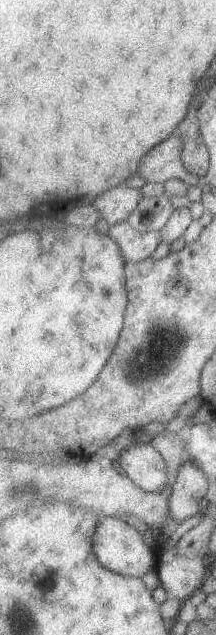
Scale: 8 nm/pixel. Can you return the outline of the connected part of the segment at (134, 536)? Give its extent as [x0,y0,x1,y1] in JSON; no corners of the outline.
[95,517,160,578]

